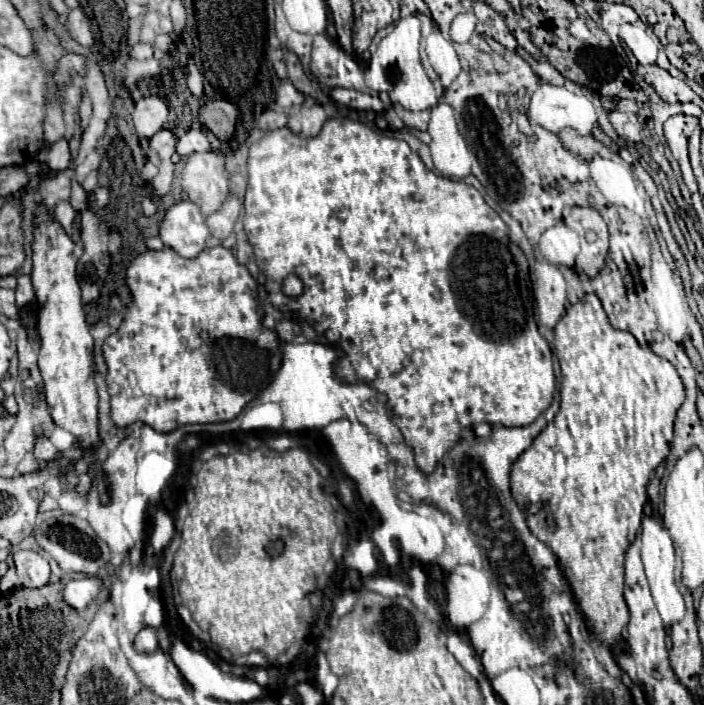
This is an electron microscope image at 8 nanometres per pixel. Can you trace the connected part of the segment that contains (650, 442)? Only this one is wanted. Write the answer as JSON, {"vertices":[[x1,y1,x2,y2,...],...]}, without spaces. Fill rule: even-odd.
{"vertices":[[586,295,584,299,580,299,576,305,572,305,566,315,558,321,558,325,554,327,554,333,556,333,556,339,554,339,554,345,556,345,556,357,560,361,560,367,562,367,562,387,560,387,560,411,556,413,554,421,548,423,546,428,534,439,534,443,516,459,516,463,512,465,510,469,510,489,512,489,512,497,516,499,518,507,524,511,526,515,526,521,528,521,528,527,530,531,540,539,544,541,546,545,550,545,550,549,556,553,558,561,560,561,560,567,562,567,562,573,566,575,574,595,576,595,576,601,578,601,578,607,582,611,582,615,590,621,592,625,592,633,596,635,596,639,604,645,606,651,610,651,612,655,620,655,622,653,622,631,626,629,628,625,628,605,622,597,622,587,624,587,624,555,628,551,628,547,632,545,632,541,636,539,636,533,640,529,640,519,642,519,642,509,648,501,648,495,646,495,646,487,648,487,648,481,650,481,650,475,654,473,654,469,658,467,660,461,664,461,664,457,668,455,668,449,670,449,670,441,672,441,672,425,674,425,674,419,676,419,676,411,680,409,682,401,684,401,684,389,682,389,682,381,676,373,676,369,672,367,670,361,658,357,656,353,652,353,650,349,642,349,636,341,636,337,630,333,630,331,620,331,620,329,614,329,598,301,596,295]]}

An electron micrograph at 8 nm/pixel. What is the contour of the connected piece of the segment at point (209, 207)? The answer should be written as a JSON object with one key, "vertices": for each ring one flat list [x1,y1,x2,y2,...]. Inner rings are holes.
{"vertices":[[220,151,192,153,182,171,182,185,204,217,214,213,230,193,224,155]]}

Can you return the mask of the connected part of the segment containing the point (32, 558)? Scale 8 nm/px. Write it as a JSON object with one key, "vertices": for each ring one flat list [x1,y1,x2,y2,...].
{"vertices":[[17,550,14,553,16,573,20,577,20,585,28,589,38,589,48,585,50,581,50,565,44,556,36,551]]}

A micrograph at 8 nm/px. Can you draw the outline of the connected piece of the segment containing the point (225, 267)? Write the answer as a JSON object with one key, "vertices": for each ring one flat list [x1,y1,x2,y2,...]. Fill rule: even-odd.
{"vertices":[[164,247,160,251,146,251,142,255,138,255,128,271,126,271,126,283,130,287,132,293,132,303,126,309,124,321,120,323,118,331,112,333,102,347,104,353,104,361,108,365,108,375,106,375,106,385,108,385,108,393,110,393,110,403,112,403,112,423,118,429,124,429,136,421,150,425,154,431,158,433,170,433,176,431,182,425,194,425,194,423,220,423,220,421,232,421,234,417,238,417,242,413,242,409,252,403,274,379,276,371,282,365,282,349,280,349,280,341,278,335,262,325,262,315,258,313,258,283,256,279,250,275,250,271,240,265,234,257,234,253,226,247,210,247,204,249,198,257,194,259,186,259,180,257,174,249],[202,333,206,333,208,337,204,339]]}

